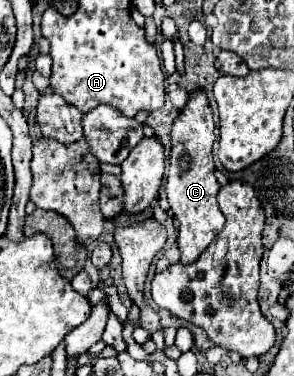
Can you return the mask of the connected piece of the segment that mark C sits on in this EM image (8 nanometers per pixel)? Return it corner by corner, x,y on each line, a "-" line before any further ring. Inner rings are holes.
196,91
190,95
186,107
174,119
170,135
172,135
172,153
166,177
166,195
170,211
178,219
178,249
182,253
180,261
194,263
224,227
224,215
216,203
220,185
214,175
214,161
212,161
214,119
206,93

